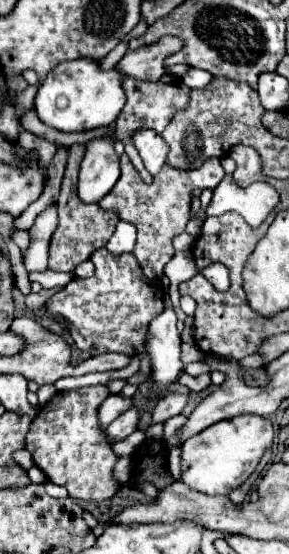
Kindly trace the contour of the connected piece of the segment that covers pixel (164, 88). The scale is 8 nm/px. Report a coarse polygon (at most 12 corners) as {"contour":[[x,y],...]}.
{"contour":[[174,76],[124,78],[116,134],[146,184],[153,176],[132,144],[134,130],[161,134],[186,110],[190,88]]}

